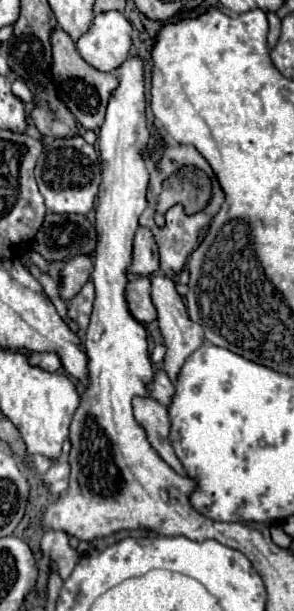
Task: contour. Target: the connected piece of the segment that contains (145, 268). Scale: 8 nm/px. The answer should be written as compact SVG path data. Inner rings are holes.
M140 227L134 239L134 255L130 273L138 275L154 275L160 271L160 255L156 247L156 239L148 227Z

